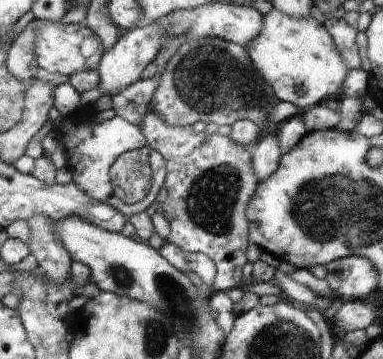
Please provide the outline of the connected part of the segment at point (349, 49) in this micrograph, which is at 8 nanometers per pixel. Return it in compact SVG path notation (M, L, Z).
M328 16L323 24L336 43L336 48L347 63L347 67L350 70L361 69L360 53L355 43L356 29L349 26L343 18L338 19L331 16Z

